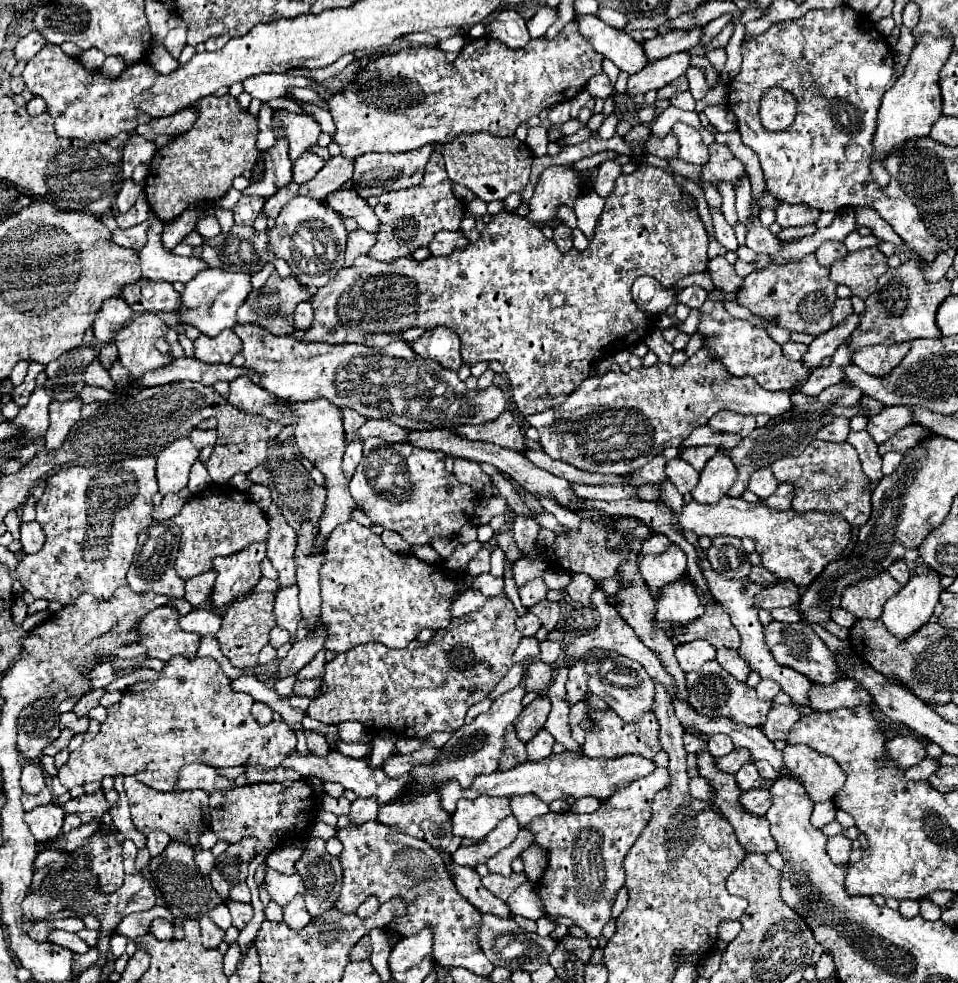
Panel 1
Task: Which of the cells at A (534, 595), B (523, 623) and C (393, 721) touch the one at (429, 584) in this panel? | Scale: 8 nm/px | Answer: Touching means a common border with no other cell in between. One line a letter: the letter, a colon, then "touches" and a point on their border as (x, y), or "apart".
A: apart
B: apart
C: touches (377, 642)

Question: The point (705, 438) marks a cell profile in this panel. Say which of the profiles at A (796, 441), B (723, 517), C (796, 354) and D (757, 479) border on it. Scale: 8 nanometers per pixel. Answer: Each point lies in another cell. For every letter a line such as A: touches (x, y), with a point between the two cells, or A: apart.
A: touches (735, 446)
B: apart
C: apart
D: apart

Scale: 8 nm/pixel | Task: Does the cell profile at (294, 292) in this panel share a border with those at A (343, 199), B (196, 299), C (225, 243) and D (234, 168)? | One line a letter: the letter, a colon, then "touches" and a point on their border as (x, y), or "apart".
A: apart
B: touches (240, 306)
C: touches (282, 276)
D: apart

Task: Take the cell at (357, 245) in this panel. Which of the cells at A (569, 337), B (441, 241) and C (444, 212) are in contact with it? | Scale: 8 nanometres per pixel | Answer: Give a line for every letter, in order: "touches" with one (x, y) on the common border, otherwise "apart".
A: touches (354, 260)
B: apart
C: touches (373, 244)

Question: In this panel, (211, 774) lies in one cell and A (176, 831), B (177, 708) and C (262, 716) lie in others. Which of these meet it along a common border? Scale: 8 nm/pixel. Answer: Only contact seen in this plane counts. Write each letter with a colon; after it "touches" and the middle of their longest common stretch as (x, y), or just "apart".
A: touches (192, 789)
B: touches (187, 764)
C: apart

